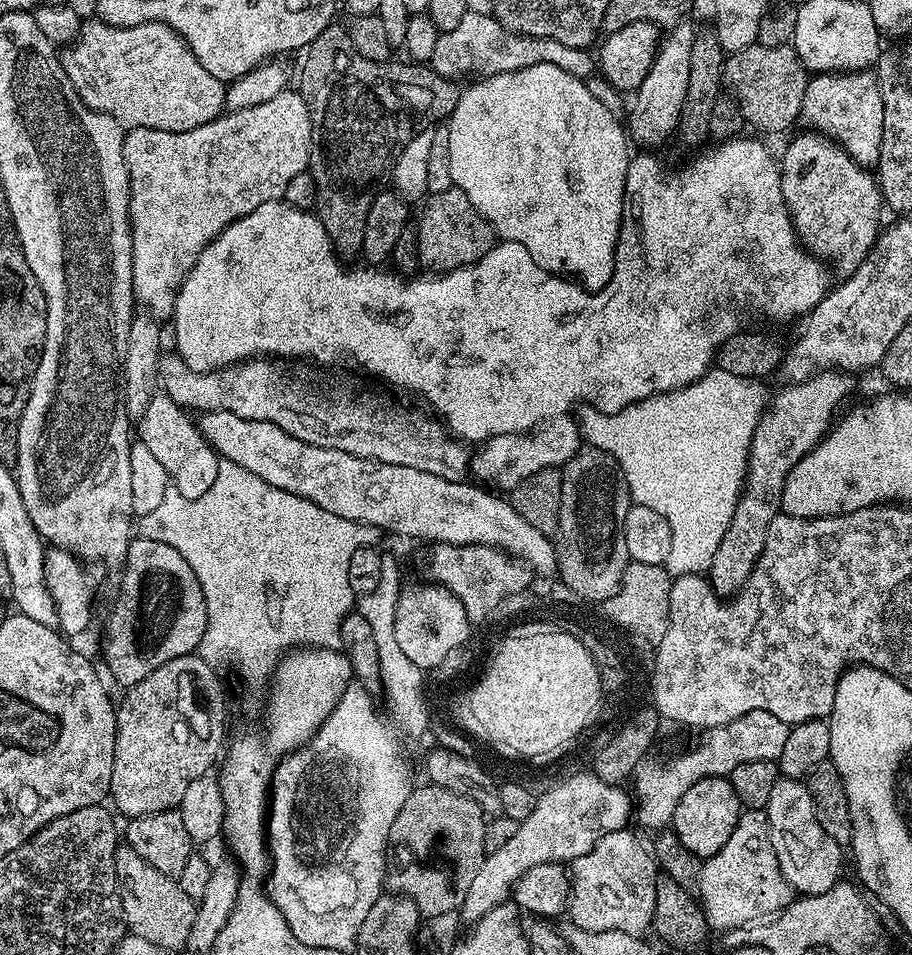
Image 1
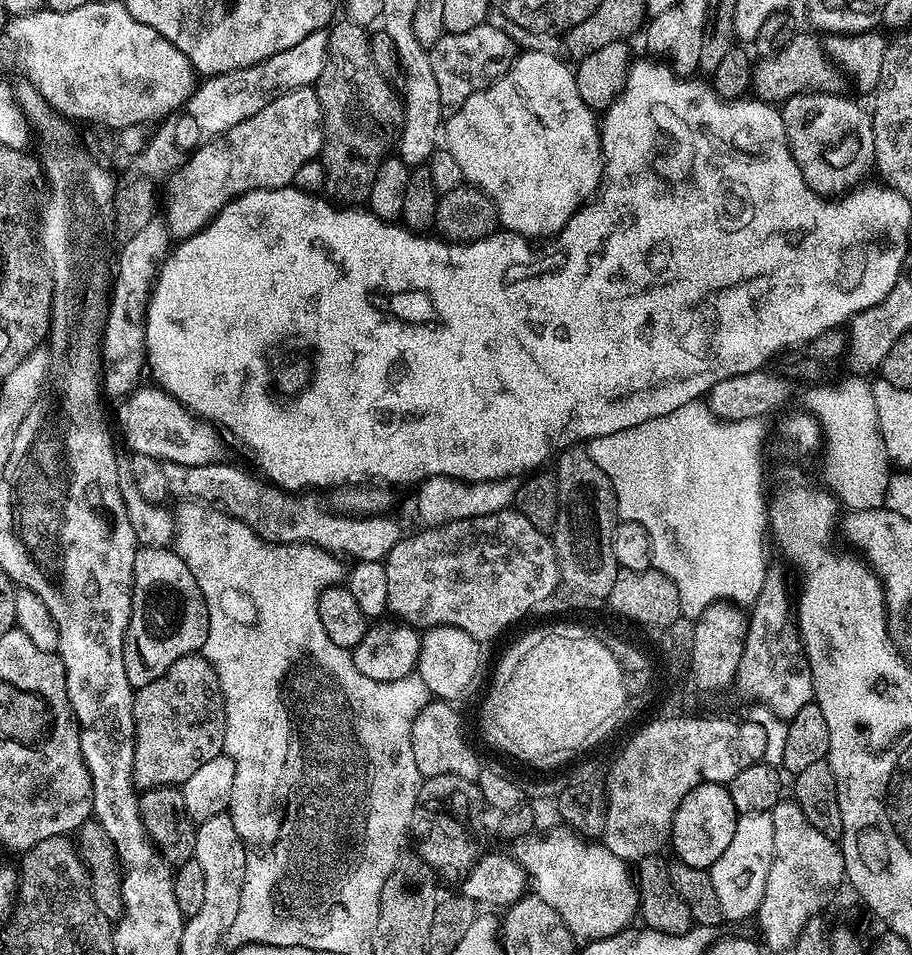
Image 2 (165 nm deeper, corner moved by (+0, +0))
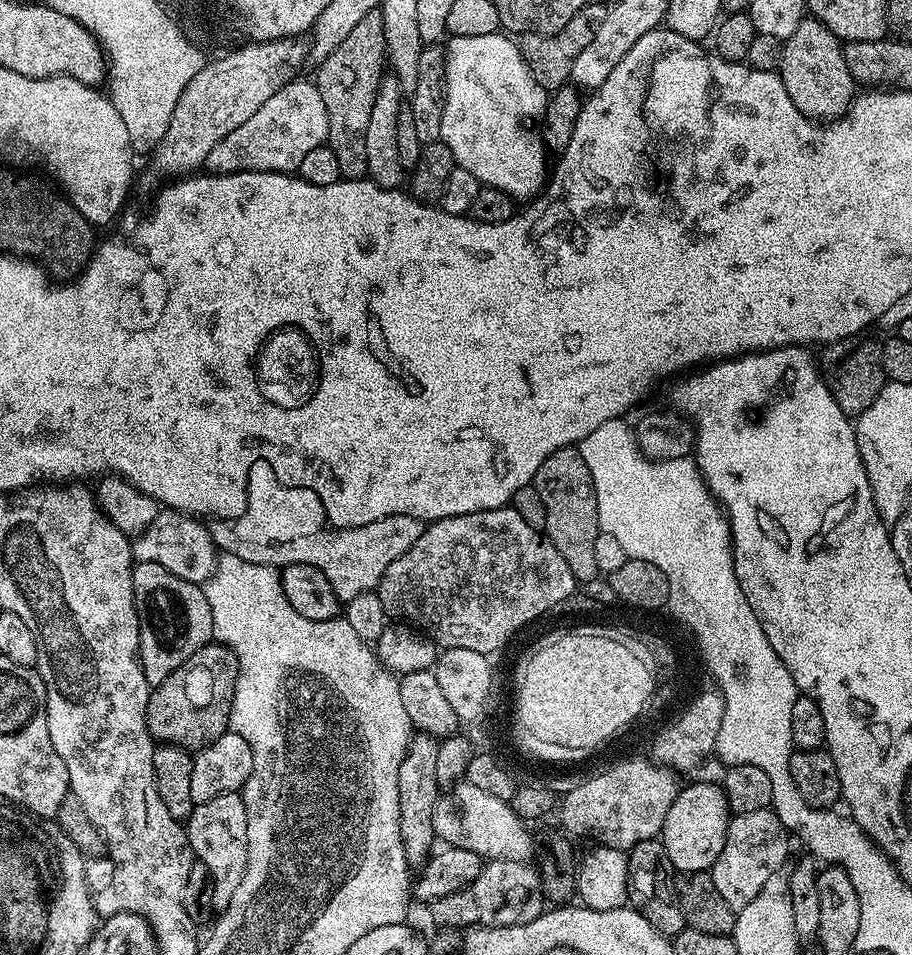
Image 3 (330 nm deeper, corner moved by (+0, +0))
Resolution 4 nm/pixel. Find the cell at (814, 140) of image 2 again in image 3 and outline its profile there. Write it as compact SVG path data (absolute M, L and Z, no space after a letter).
M811 18L798 22L798 30L783 41L778 75L786 86L786 94L790 94L790 102L817 122L840 119L858 95L858 85L850 74L850 66L846 66L844 44L822 22Z

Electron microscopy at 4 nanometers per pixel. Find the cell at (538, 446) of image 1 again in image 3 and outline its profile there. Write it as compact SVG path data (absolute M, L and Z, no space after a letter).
M264 460L254 462L250 466L246 510L233 523L236 532L236 544L250 544L250 546L258 546L258 548L280 548L280 546L288 544L288 546L296 546L296 550L298 550L298 540L300 538L302 538L302 542L308 542L310 548L312 548L316 532L324 534L324 536L334 534L334 546L338 546L338 556L332 556L332 552L330 552L330 556L328 556L330 560L328 558L324 560L322 556L318 556L320 560L312 560L308 564L318 566L318 570L322 570L322 574L326 574L326 578L330 578L330 586L334 586L334 594L338 594L338 598L342 602L358 598L358 594L376 592L379 589L382 574L386 574L386 566L390 566L390 562L402 558L402 554L406 554L406 550L410 550L410 546L414 546L414 542L420 540L425 527L425 521L418 518L406 514L394 514L386 518L378 518L378 522L370 522L366 526L333 528L325 521L324 507L317 492L309 488L280 484L276 477L276 469Z

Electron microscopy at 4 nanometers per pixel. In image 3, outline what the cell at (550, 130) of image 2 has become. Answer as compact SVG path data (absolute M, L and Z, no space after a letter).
M495 32L494 34L478 34L478 38L454 36L447 41L444 54L444 109L442 110L442 130L440 131L440 139L444 141L446 146L450 146L450 154L454 154L457 165L466 170L470 170L470 174L474 174L474 178L478 178L478 182L481 186L502 190L516 202L528 202L540 195L546 183L546 177L550 172L550 160L548 164L547 158L544 157L546 145L540 129L544 118L544 112L548 109L549 99L549 93L545 88L538 86L538 82L534 82L534 78L530 74L530 70L526 66L526 62L520 53L519 43L517 43L511 35Z

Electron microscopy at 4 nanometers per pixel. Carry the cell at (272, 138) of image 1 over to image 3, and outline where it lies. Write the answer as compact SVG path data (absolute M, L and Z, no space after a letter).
M289 79L274 94L274 98L262 102L262 107L250 117L247 122L242 122L238 130L230 130L214 150L210 150L206 161L209 173L218 172L287 172L295 173L299 169L302 157L308 151L314 150L314 146L325 143L328 138L328 115L326 114L326 102L322 102L322 94L318 94L315 83L311 79Z

